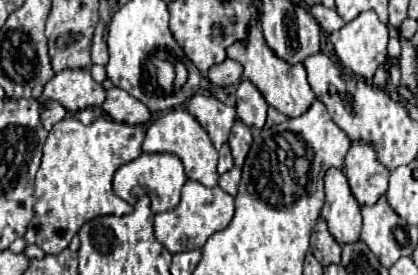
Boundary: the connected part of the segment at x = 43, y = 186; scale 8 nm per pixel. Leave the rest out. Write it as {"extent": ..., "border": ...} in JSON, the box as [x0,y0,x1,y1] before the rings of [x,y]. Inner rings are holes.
{"extent":[25,117,145,255],"border":[[[69,117],[53,125],[45,147],[41,167],[35,177],[35,217],[27,227],[25,239],[41,247],[47,255],[57,255],[69,247],[83,223],[99,215],[129,215],[133,207],[111,189],[115,171],[135,161],[143,153],[145,131],[137,125],[117,123],[109,117],[97,117],[91,125]]]}

